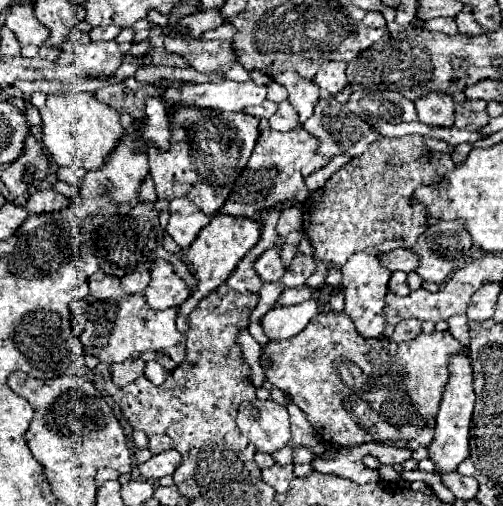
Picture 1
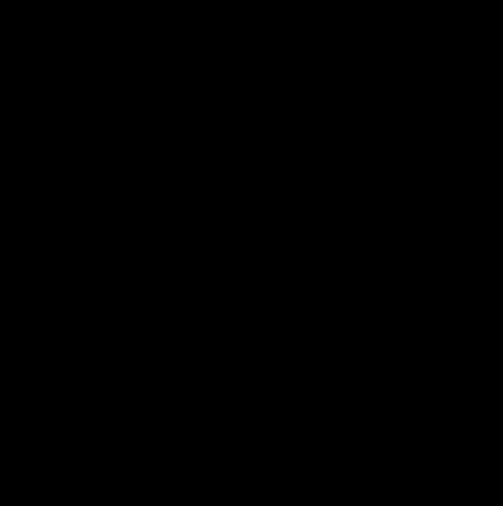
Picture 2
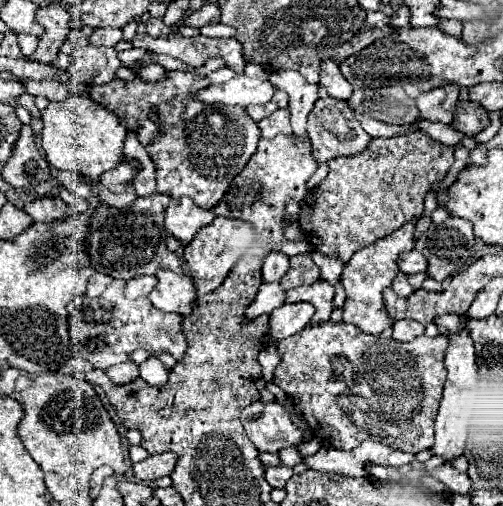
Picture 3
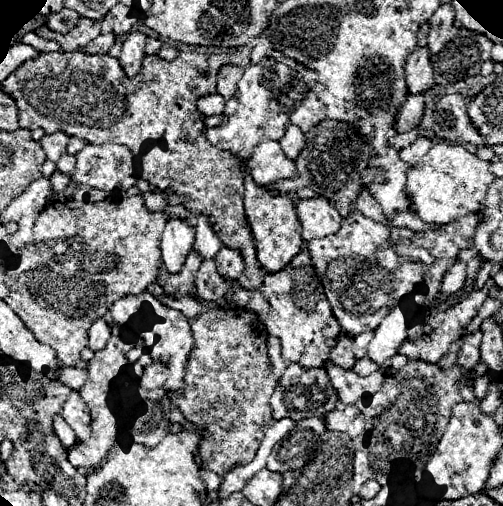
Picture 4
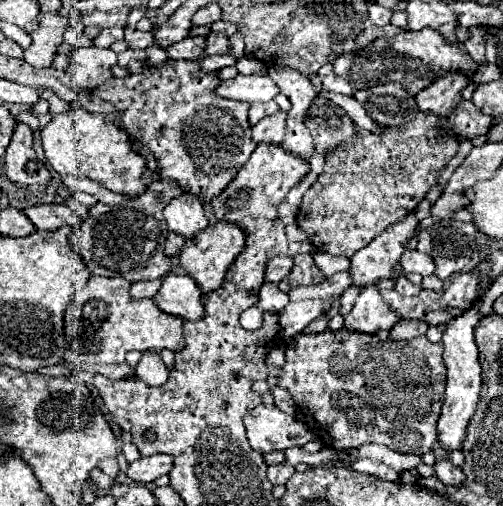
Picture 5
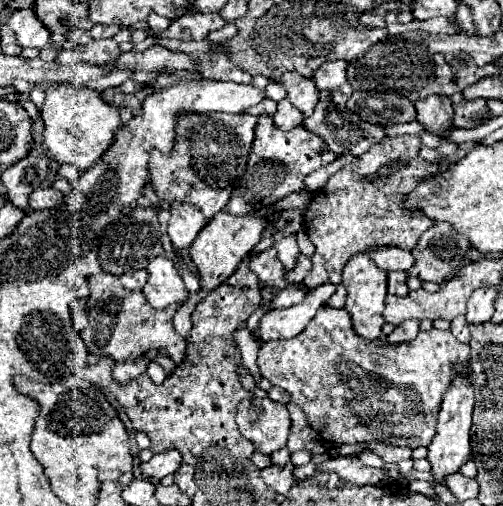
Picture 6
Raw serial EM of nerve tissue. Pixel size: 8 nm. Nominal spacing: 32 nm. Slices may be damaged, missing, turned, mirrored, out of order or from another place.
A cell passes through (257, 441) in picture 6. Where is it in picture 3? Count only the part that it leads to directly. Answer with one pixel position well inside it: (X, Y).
(269, 425)

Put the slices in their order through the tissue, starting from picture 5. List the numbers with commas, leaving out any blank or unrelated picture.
5, 3, 4, 1, 6

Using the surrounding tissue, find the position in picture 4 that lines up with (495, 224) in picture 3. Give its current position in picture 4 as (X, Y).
(134, 468)

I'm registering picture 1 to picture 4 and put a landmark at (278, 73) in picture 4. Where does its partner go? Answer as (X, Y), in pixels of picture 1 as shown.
(90, 336)

